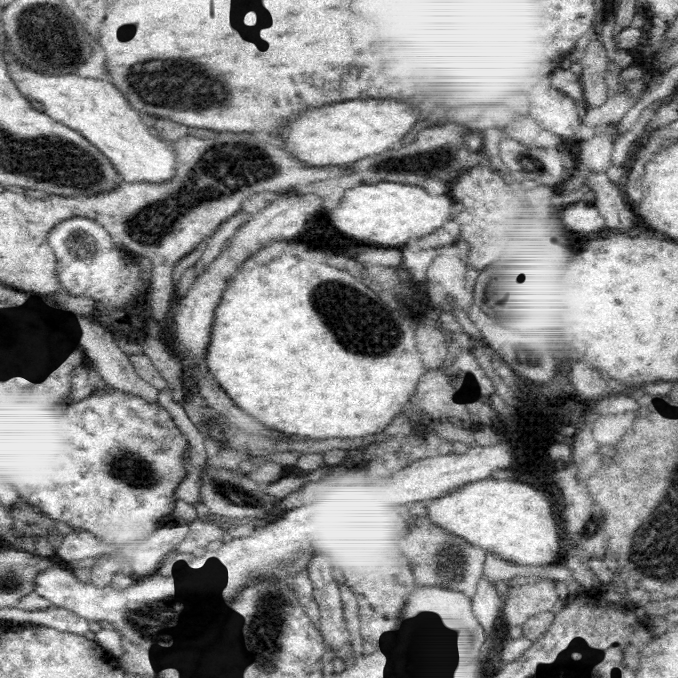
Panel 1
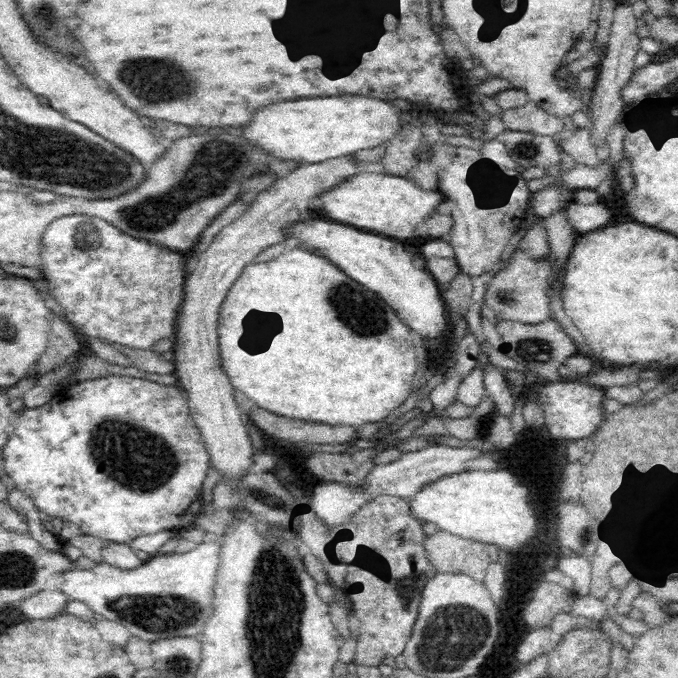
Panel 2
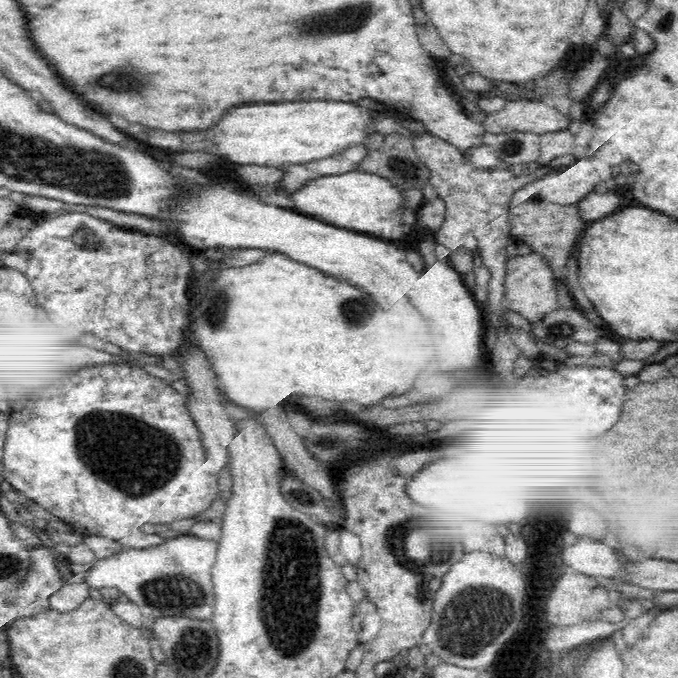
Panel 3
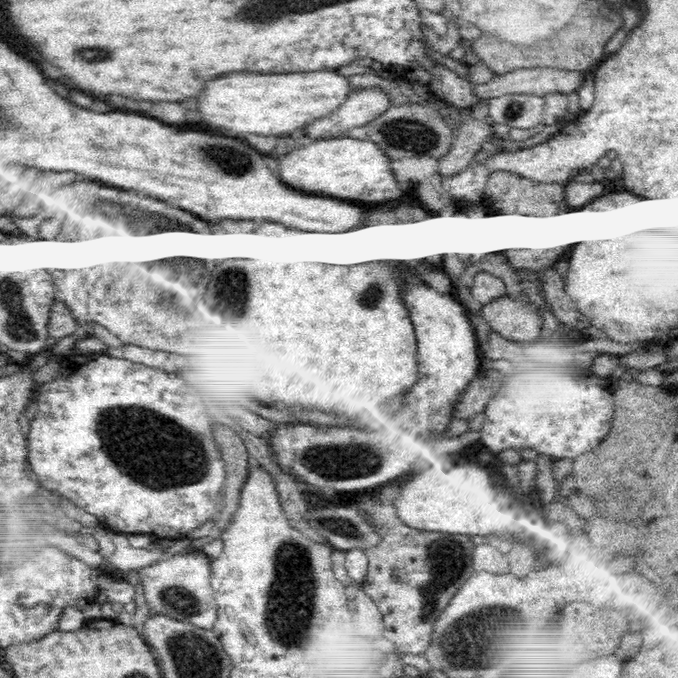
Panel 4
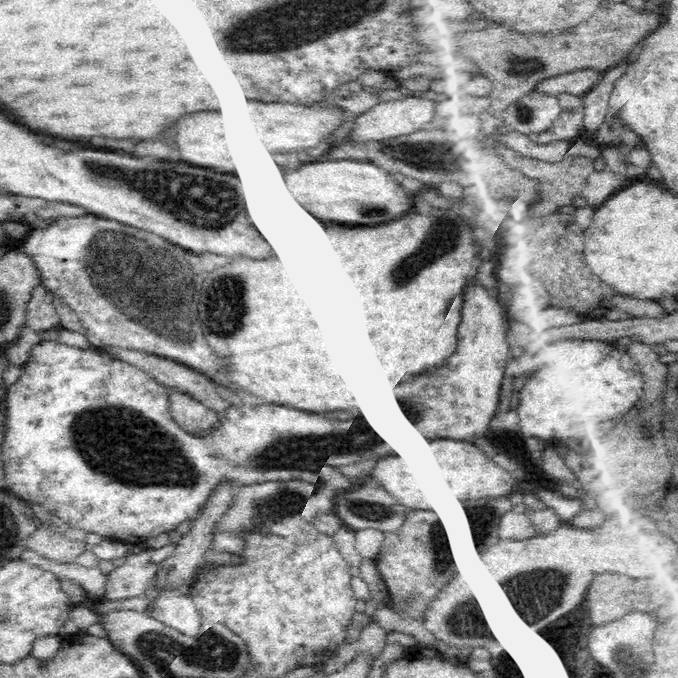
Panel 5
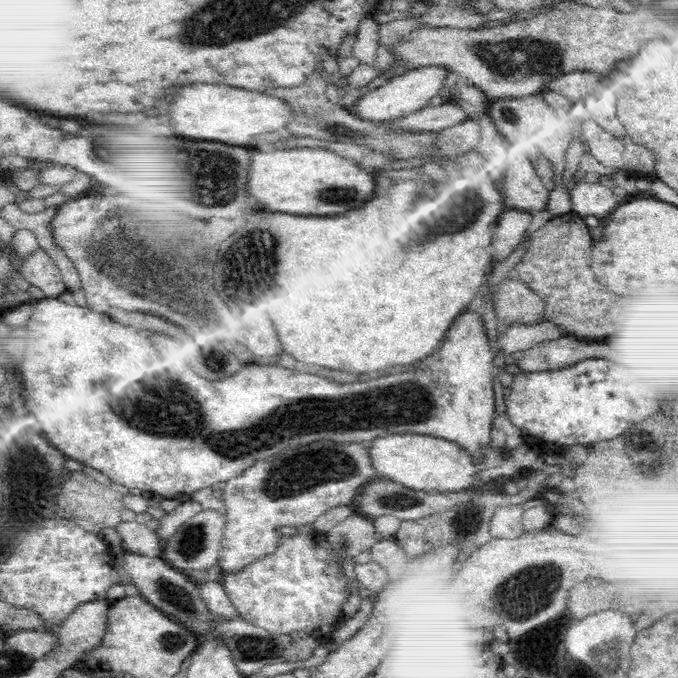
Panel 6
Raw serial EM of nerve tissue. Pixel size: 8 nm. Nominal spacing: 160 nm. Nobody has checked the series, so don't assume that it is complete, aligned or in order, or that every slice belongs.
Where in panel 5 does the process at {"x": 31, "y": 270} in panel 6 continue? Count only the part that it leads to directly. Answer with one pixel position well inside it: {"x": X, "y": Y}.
{"x": 40, "y": 316}

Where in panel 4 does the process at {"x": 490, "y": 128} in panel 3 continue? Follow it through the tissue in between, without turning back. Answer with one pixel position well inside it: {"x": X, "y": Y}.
{"x": 540, "y": 82}

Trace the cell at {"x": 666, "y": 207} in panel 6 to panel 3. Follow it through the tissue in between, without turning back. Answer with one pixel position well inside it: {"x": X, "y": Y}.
{"x": 651, "y": 279}

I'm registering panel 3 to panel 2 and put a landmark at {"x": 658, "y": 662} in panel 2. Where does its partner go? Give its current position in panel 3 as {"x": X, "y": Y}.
{"x": 669, "y": 654}

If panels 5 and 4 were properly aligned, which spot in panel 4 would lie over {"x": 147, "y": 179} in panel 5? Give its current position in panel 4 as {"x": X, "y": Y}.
{"x": 157, "y": 138}

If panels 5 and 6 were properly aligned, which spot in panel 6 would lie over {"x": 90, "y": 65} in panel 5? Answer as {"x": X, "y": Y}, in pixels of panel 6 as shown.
{"x": 108, "y": 40}

